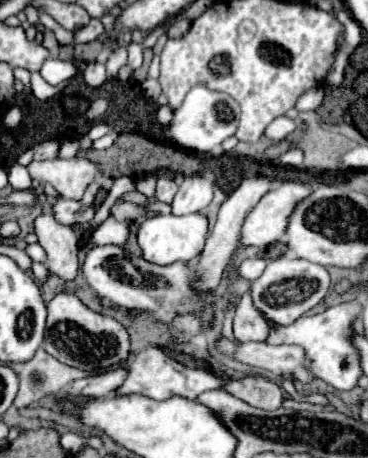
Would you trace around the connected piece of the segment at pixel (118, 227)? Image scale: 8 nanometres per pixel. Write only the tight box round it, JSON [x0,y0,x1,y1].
[92,216,128,246]

